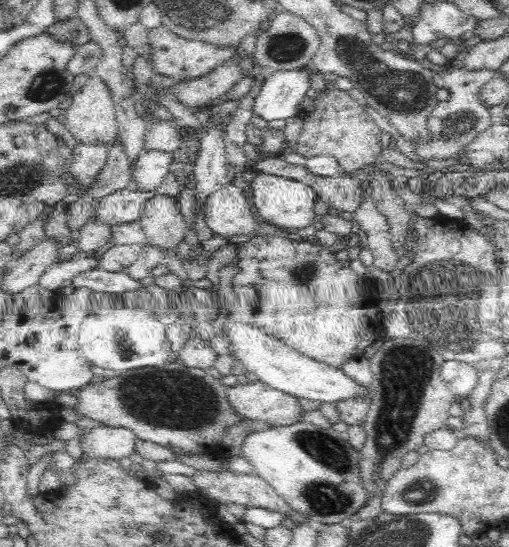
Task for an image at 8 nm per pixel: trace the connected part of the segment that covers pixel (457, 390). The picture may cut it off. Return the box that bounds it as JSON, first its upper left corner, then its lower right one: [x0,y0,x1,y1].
[441,360,477,399]

